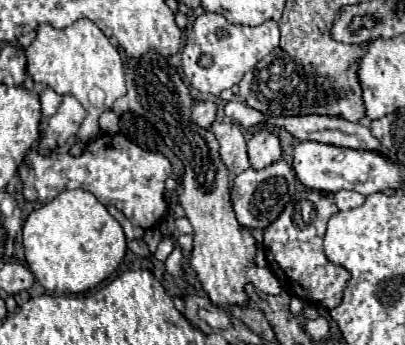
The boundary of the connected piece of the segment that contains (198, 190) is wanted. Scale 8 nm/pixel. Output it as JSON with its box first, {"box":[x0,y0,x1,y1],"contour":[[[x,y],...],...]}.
{"box":[112,52,282,308],"contour":[[[148,52],[140,58],[132,58],[128,62],[128,70],[126,70],[126,94],[114,102],[112,110],[116,114],[136,112],[136,114],[144,116],[162,134],[166,146],[184,162],[186,172],[184,172],[184,180],[182,180],[184,190],[180,194],[180,206],[184,208],[186,218],[190,220],[190,224],[194,228],[194,250],[190,256],[190,266],[198,274],[198,280],[202,282],[202,288],[208,294],[208,298],[212,300],[212,304],[218,308],[226,308],[228,304],[230,306],[248,306],[248,294],[244,290],[244,286],[248,282],[254,284],[262,292],[282,292],[278,278],[270,270],[260,270],[254,264],[256,240],[252,238],[250,232],[246,232],[236,222],[236,216],[234,216],[234,210],[230,204],[230,176],[228,176],[228,168],[220,160],[218,142],[210,130],[198,128],[196,124],[192,124],[192,120],[190,120],[190,112],[192,112],[190,92],[188,92],[186,84],[182,82],[180,74],[176,72],[176,68],[168,64],[168,58],[154,54],[154,52]]]}

